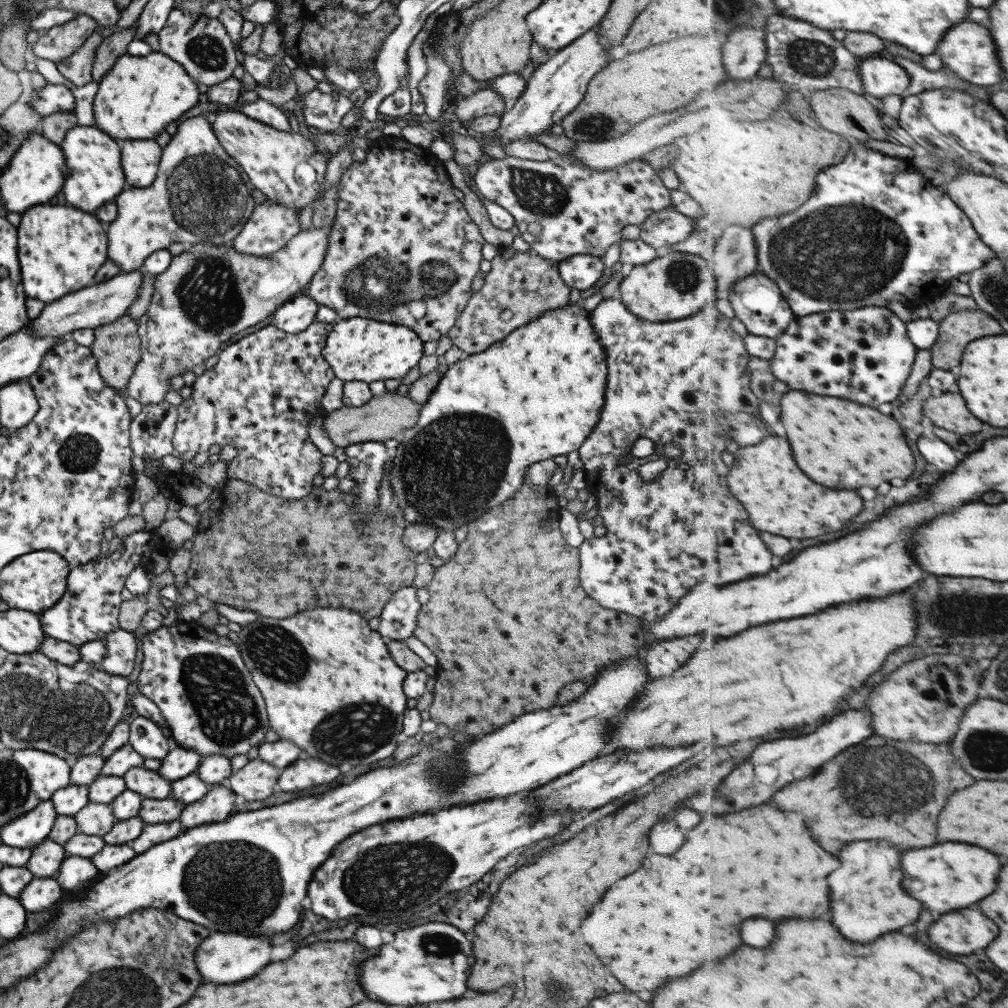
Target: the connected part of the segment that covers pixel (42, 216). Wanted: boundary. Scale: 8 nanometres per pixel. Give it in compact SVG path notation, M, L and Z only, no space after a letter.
M35 206L25 210L20 216L16 228L17 258L20 267L20 280L25 296L52 303L69 293L87 286L93 280L93 274L97 268L107 260L107 238L101 222L93 218L91 214L85 214L81 210L69 208L69 206Z

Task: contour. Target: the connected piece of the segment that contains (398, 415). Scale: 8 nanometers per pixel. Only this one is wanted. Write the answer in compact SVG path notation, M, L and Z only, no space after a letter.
M385 392L382 395L373 395L362 406L342 407L325 414L321 426L332 444L341 448L361 441L375 440L383 443L389 438L397 439L402 430L414 425L418 419L418 410L419 404L414 403L408 397L399 396L393 392Z

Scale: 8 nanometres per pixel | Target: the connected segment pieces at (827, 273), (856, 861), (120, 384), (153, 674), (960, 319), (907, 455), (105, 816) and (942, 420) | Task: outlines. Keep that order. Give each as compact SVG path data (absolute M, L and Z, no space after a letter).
M853 143L848 156L840 164L831 166L821 172L821 178L817 180L817 192L811 196L811 200L801 206L797 212L791 216L779 216L779 218L769 218L759 222L752 230L756 236L759 269L771 280L779 284L779 288L784 292L785 298L792 306L794 314L799 317L812 315L813 313L841 310L853 310L872 306L889 306L893 300L901 302L905 306L915 309L917 307L927 307L931 301L945 293L947 282L959 278L961 274L975 273L983 269L991 260L995 260L997 254L973 226L972 220L965 214L965 211L955 201L949 197L946 188L942 184L933 184L933 180L925 179L920 171L910 168L906 160L897 156L885 156L879 150L867 148L863 144Z
M883 840L853 842L843 848L839 856L843 864L833 876L829 876L829 884L833 884L833 924L841 928L841 934L847 936L847 940L871 944L883 934L901 930L919 920L923 904L911 898L901 886L903 870L899 854L899 848L893 848L893 844Z
M123 314L123 316L119 316L109 324L96 326L94 328L93 342L89 346L93 358L96 360L99 376L109 388L113 388L113 390L120 393L125 390L140 356L140 340L136 328L136 321L129 315Z
M176 620L170 626L162 626L142 636L141 652L143 658L137 690L157 706L165 719L167 732L178 747L193 750L201 758L211 754L221 754L229 759L237 754L253 754L267 732L267 718L262 696L241 660L237 645L227 637L216 636L213 630L207 630L195 621Z
M981 308L951 313L940 322L940 326L939 338L932 346L931 352L934 368L941 370L957 368L963 360L963 352L969 342L1003 332L1000 321Z
M795 389L782 394L781 402L783 402L781 420L787 428L789 442L793 444L791 450L797 456L795 462L799 462L801 468L809 472L809 478L817 480L817 484L825 484L829 488L849 488L849 490L855 490L859 486L877 488L883 482L889 482L893 478L909 478L915 472L915 458L901 430L901 424L895 418L881 414L877 408Z
M87 802L79 812L72 816L77 833L87 836L103 836L116 823L110 804Z
M943 394L943 396L931 397L925 401L925 416L929 416L937 426L957 432L957 434L971 434L981 432L985 422L975 418L971 410L967 408L961 394Z

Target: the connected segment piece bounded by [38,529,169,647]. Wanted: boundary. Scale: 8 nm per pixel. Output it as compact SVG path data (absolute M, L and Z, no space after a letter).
M144 529L120 537L116 549L104 556L97 556L99 561L91 560L71 568L61 598L52 608L38 614L46 637L77 647L93 640L103 641L110 632L118 628L117 618L121 604L119 592L123 590L125 576L129 576L129 572L135 568L149 567L152 554L161 554L163 547L169 546L154 531Z

